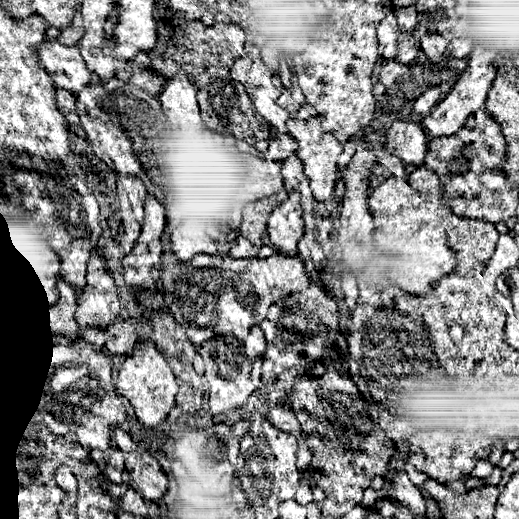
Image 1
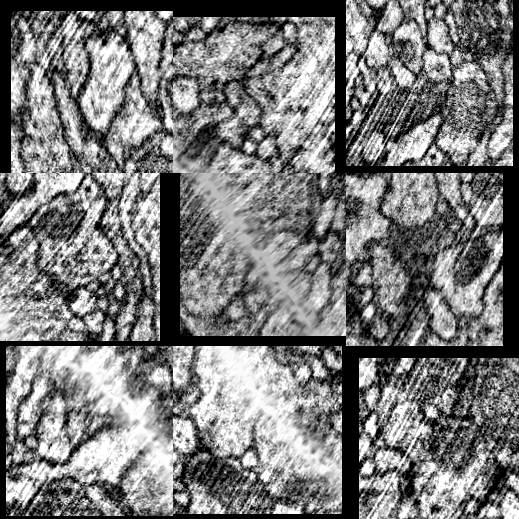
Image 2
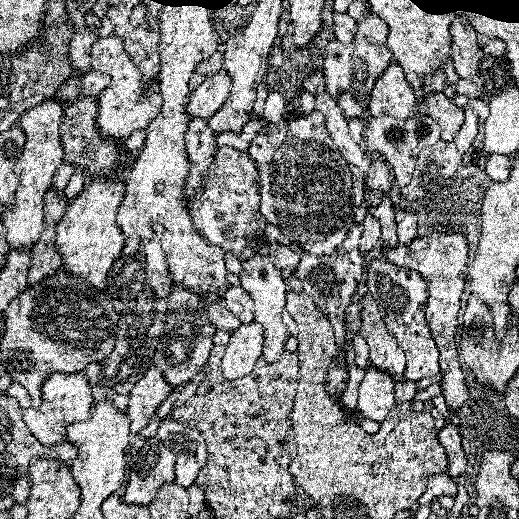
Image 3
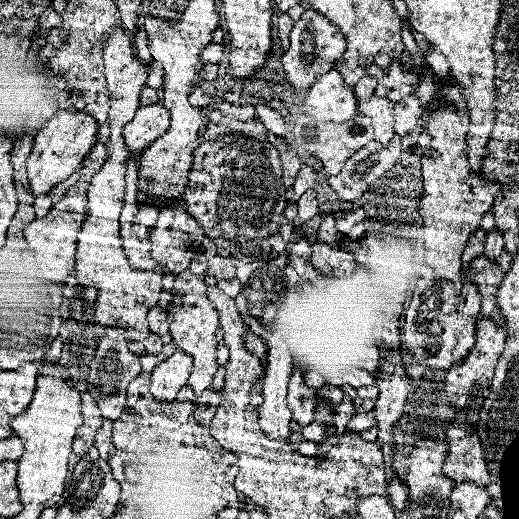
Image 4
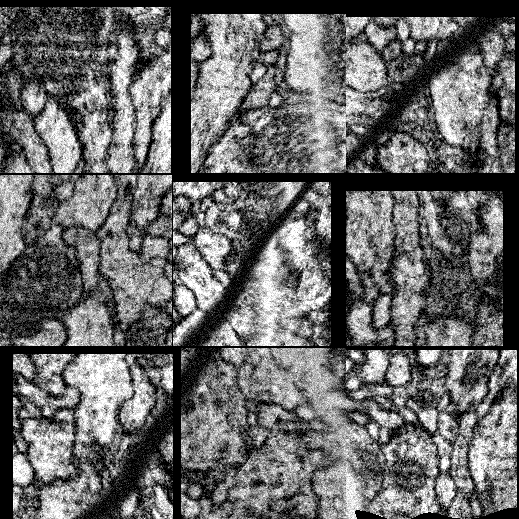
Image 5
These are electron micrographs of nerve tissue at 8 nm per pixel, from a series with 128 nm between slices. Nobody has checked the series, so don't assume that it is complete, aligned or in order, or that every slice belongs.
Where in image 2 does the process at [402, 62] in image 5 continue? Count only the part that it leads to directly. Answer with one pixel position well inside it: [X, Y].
[438, 38]

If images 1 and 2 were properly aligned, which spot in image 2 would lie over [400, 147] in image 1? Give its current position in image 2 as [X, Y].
[15, 195]

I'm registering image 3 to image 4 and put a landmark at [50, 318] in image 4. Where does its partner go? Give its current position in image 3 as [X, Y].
[102, 318]

